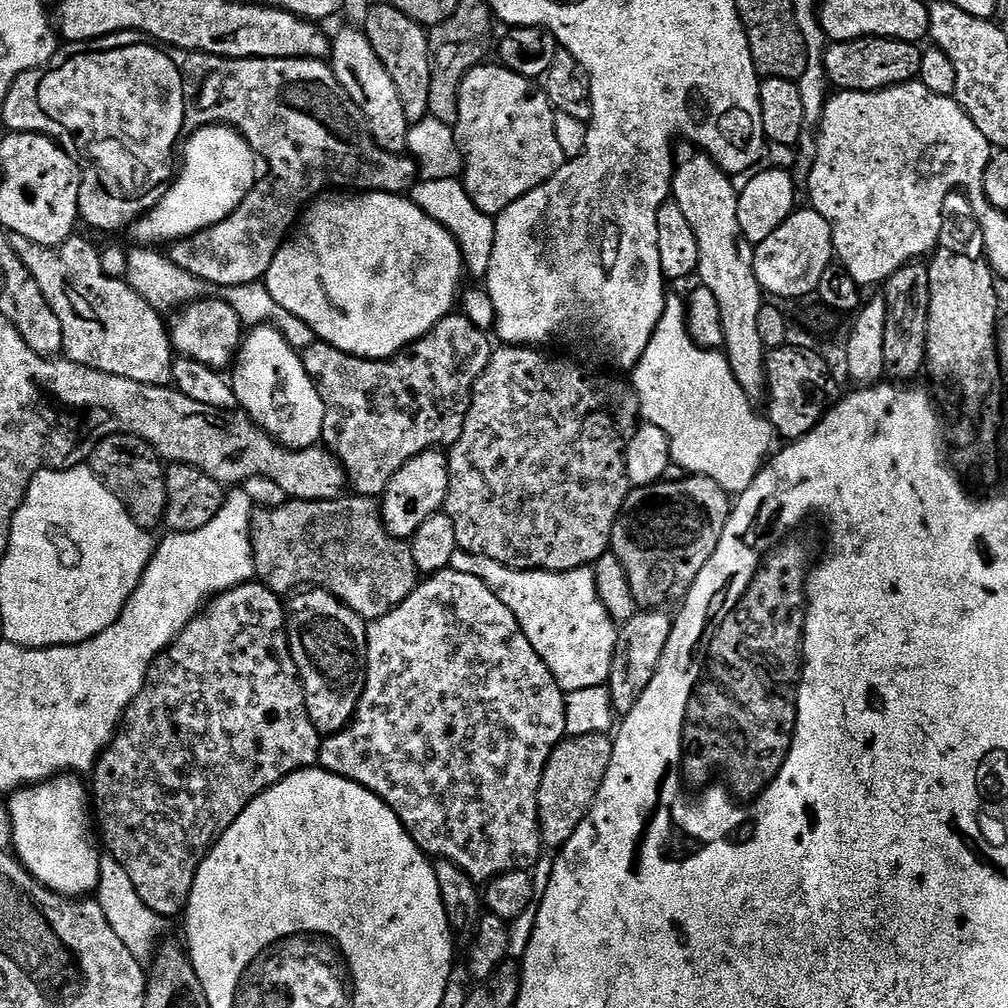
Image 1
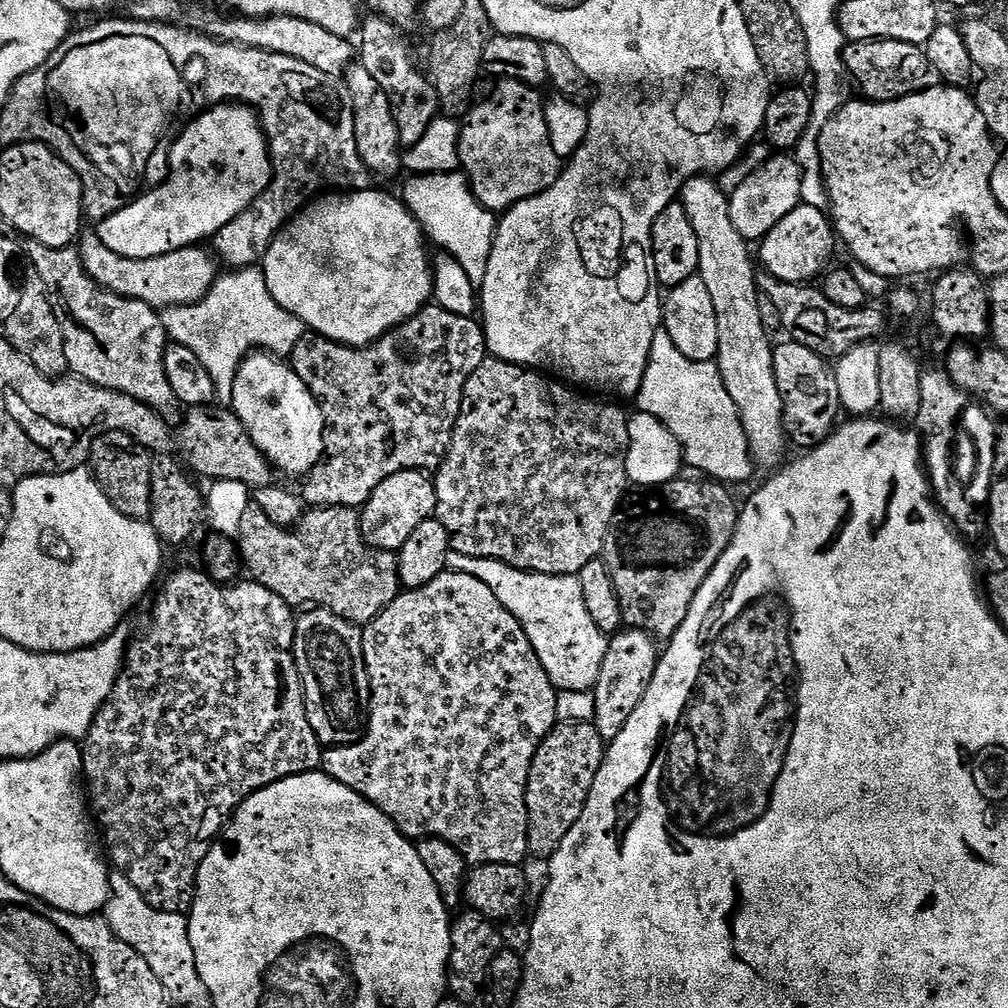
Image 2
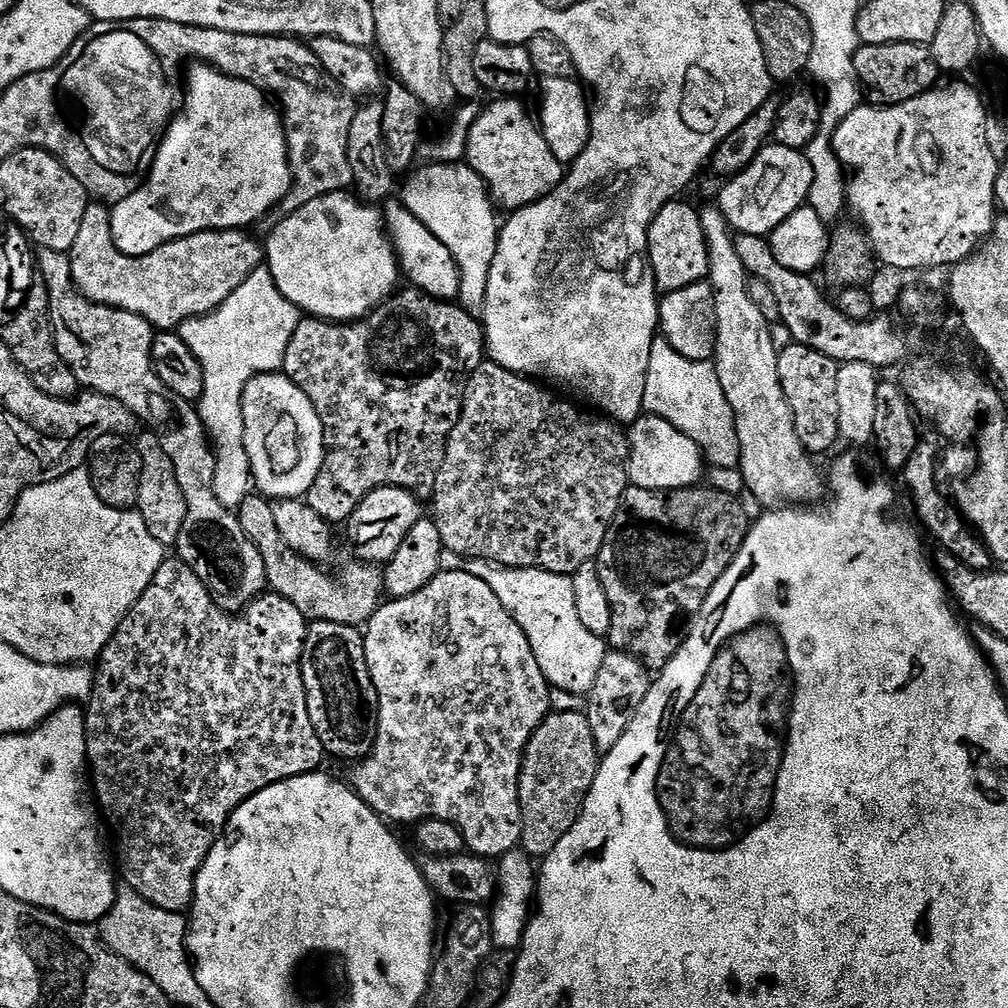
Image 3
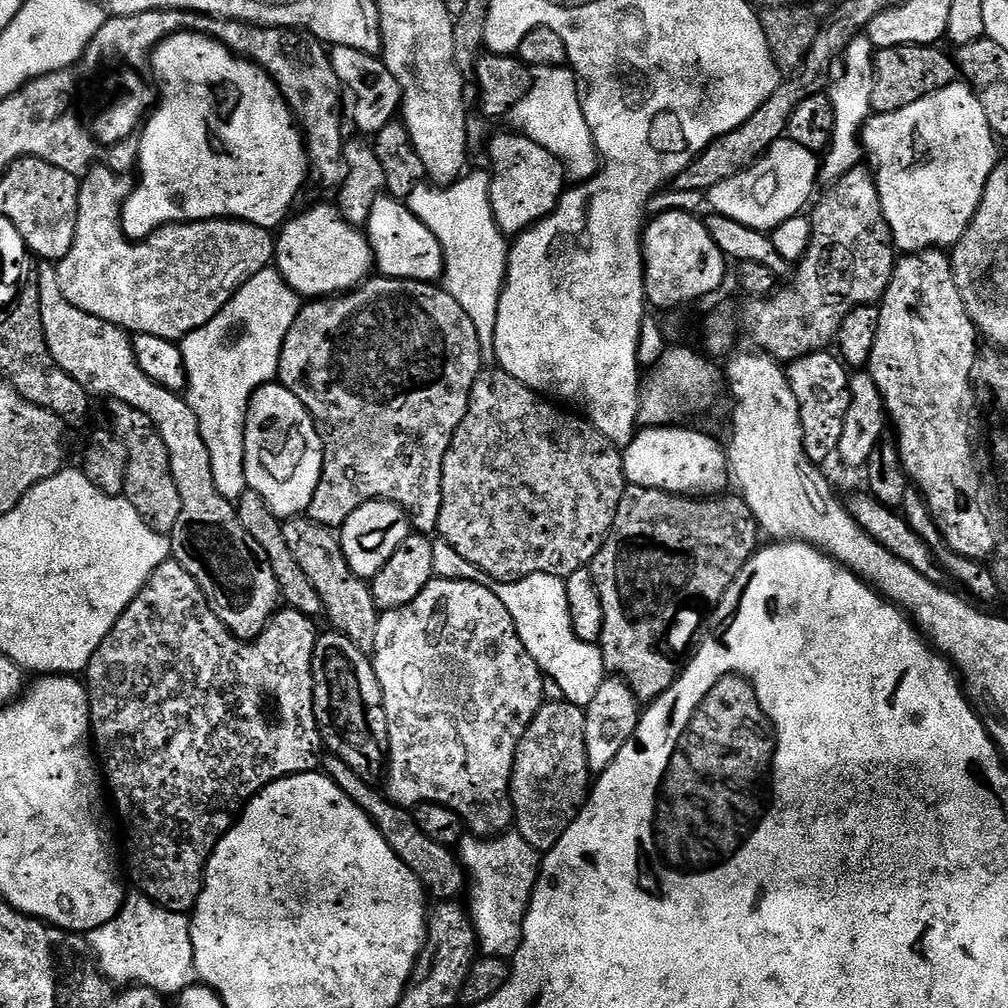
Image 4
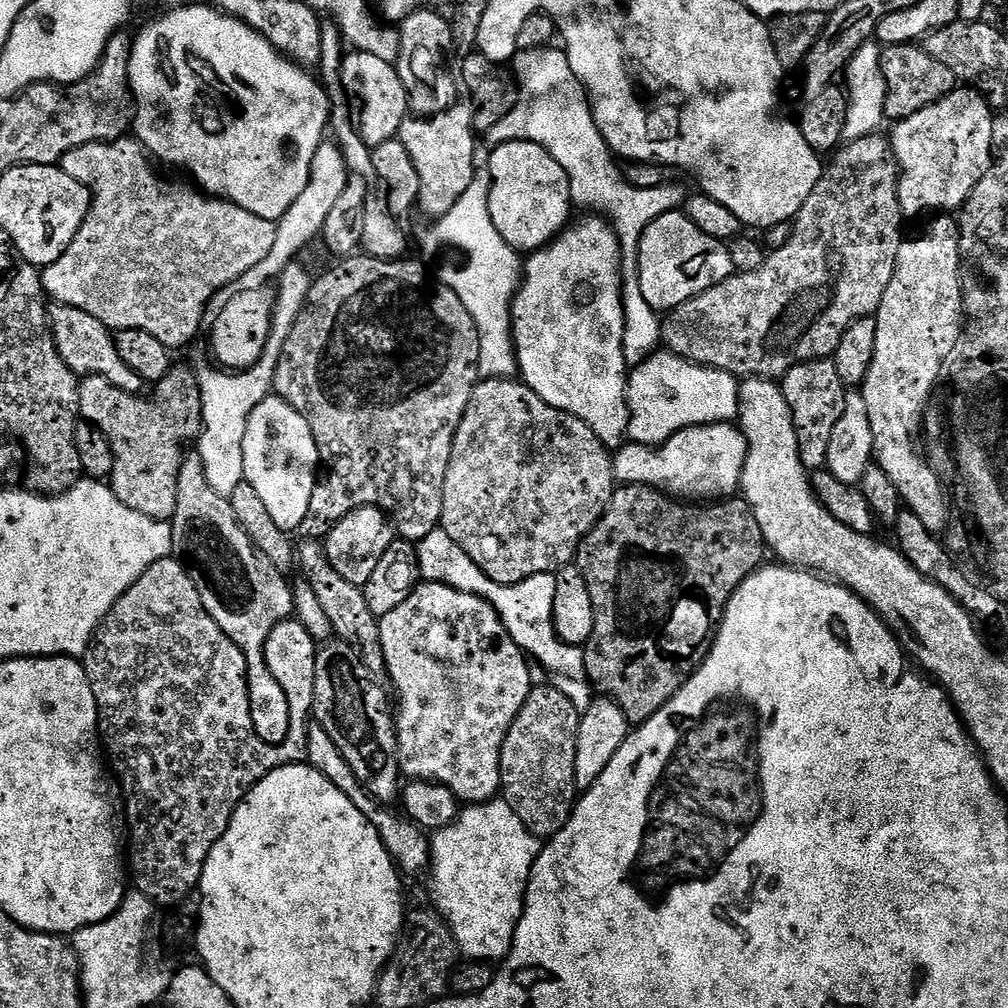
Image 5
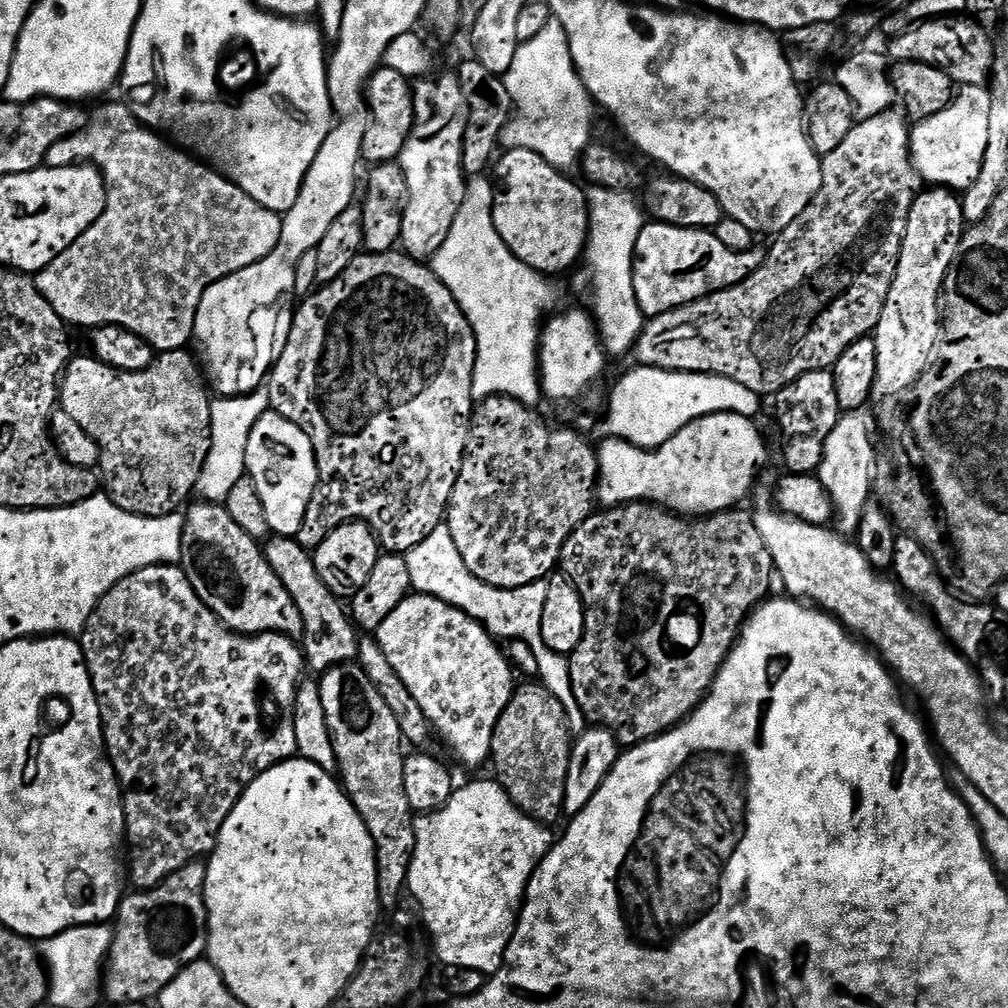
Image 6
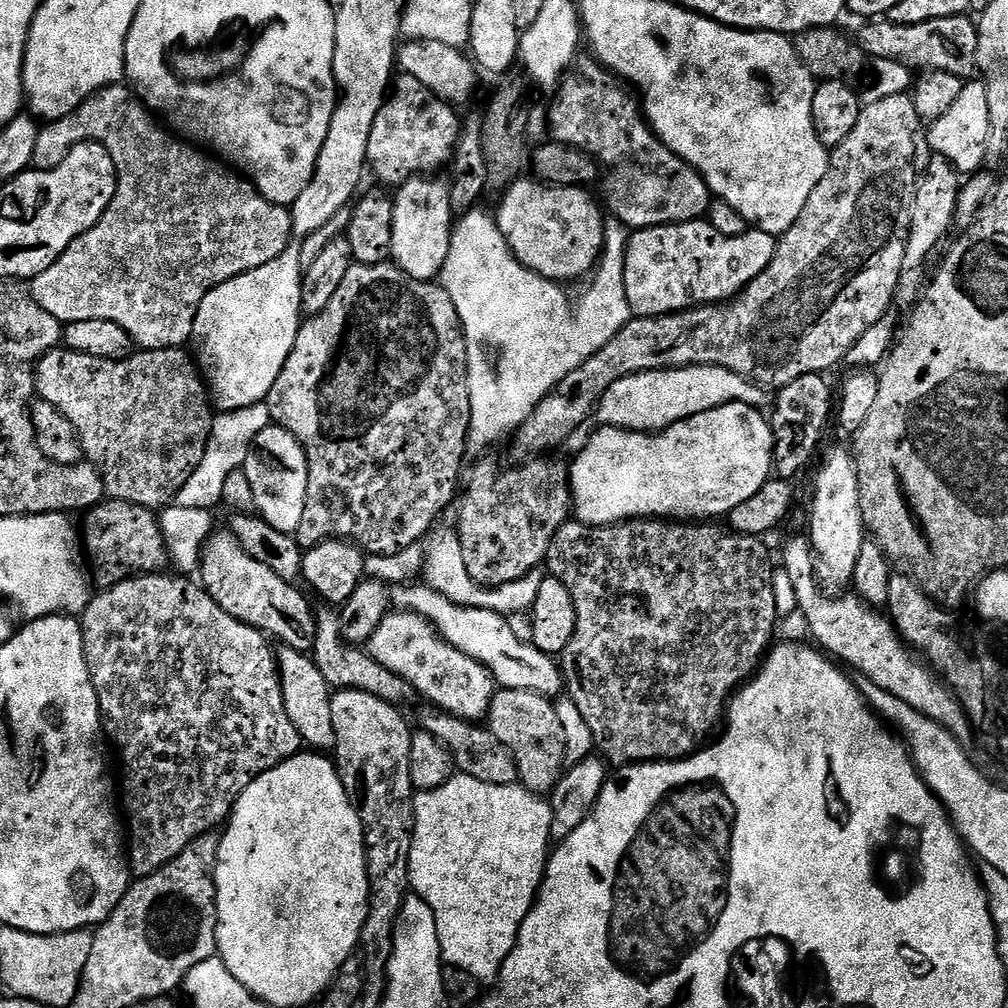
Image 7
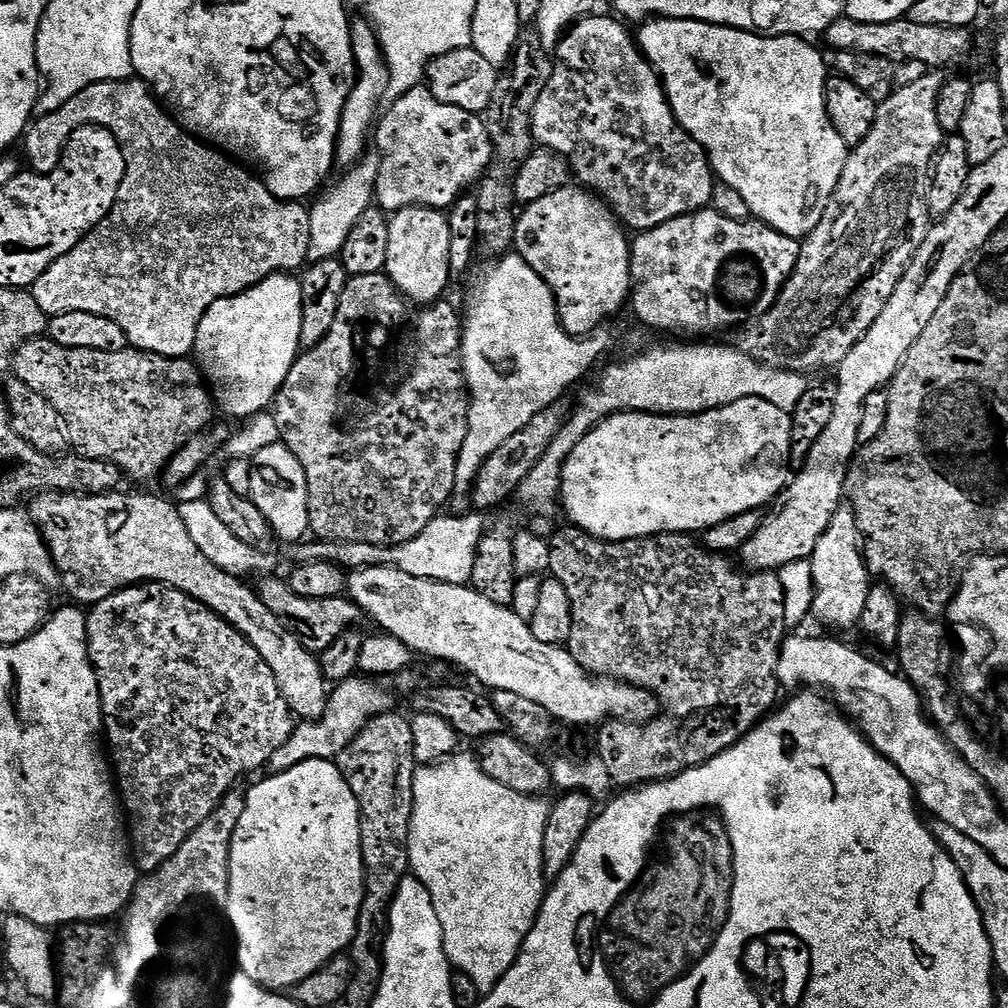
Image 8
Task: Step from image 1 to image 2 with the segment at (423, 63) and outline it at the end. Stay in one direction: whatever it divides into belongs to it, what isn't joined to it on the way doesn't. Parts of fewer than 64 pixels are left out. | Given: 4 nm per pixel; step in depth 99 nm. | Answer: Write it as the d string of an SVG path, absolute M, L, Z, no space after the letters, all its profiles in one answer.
M382 14L365 15L358 32L358 60L386 94L392 107L394 120L398 126L398 138L405 149L410 149L421 141L430 124L441 115L438 94L425 69L416 65L416 56L412 53L412 44L408 41L409 33L399 28L390 18Z

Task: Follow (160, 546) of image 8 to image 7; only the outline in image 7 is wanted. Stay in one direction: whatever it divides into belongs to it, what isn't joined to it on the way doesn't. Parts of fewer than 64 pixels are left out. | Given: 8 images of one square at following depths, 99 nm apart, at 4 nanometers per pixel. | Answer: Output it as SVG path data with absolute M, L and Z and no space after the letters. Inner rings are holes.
M108 500L107 502L101 502L96 505L95 508L91 509L83 517L84 520L84 528L82 524L82 548L84 551L84 548L86 551L89 552L90 555L92 555L92 572L91 575L94 577L96 575L96 580L98 583L100 583L99 587L101 589L107 590L112 587L113 584L120 583L121 580L127 580L137 574L152 574L157 571L156 568L159 566L159 564L168 564L170 557L168 555L168 545L164 542L164 531L160 529L160 521L158 519L157 513L153 511L151 508L143 508L142 506L134 506L130 502L122 502L121 500ZM281 647L275 653L276 667L280 673L280 689L282 702L286 706L286 718L294 722L294 730L298 730L301 741L318 752L330 752L335 749L336 731L334 730L334 714L332 713L333 689L328 687L326 678L322 678L322 670L312 660L311 655L293 648Z

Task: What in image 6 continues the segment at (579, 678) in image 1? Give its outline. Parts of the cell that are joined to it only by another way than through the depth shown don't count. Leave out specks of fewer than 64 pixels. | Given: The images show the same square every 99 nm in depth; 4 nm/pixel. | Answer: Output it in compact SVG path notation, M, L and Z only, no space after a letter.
M446 526L434 529L427 538L418 542L418 546L406 553L406 559L410 566L410 582L419 595L433 596L462 610L501 641L521 640L522 643L529 644L532 656L536 659L536 668L540 671L539 679L550 690L550 694L554 694L554 698L562 702L573 737L584 733L590 722L582 714L578 698L574 698L568 657L550 650L550 646L546 646L546 642L542 640L542 608L546 606L547 580L530 582L530 586L521 588L495 588L474 578L474 574L466 570L466 562L462 562L462 554L458 554L454 538Z

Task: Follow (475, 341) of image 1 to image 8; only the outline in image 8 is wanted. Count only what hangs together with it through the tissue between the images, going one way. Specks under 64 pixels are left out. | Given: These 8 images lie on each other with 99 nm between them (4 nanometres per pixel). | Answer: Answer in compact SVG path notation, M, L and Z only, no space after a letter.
M384 272L353 276L342 290L338 314L334 317L334 326L330 326L330 332L313 348L301 351L290 374L286 374L286 382L278 390L274 401L274 415L280 431L280 443L292 451L298 462L302 462L308 487L308 531L316 540L370 542L370 546L393 548L422 534L424 527L441 515L443 508L440 507L443 504L445 507L451 501L458 454L462 450L462 442L466 442L470 397L462 367L462 316L456 313L454 305L444 303L409 307L405 297L401 296L393 286L392 279Z

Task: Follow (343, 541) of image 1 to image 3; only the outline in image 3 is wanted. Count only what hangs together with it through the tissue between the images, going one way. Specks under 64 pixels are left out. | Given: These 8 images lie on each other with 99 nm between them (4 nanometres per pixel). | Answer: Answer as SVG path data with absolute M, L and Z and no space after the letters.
M253 494L246 497L242 501L242 506L235 509L235 514L240 519L242 530L246 530L250 542L258 546L258 554L262 554L268 588L275 595L286 598L286 602L298 606L298 610L302 610L302 614L309 622L321 620L360 628L367 625L369 618L380 609L386 596L383 567L352 562L344 572L344 584L339 584L324 573L325 569L321 565L313 564L294 550L290 550L290 546L286 546L282 534L278 534L272 505L263 495Z

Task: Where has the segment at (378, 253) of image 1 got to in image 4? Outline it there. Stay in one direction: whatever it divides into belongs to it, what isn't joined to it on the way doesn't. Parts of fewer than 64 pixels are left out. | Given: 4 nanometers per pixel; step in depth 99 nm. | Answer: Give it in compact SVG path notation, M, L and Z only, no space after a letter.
M335 203L316 204L301 216L295 216L279 229L275 237L274 264L285 282L301 297L323 298L351 292L369 279L374 263L367 235L343 220Z

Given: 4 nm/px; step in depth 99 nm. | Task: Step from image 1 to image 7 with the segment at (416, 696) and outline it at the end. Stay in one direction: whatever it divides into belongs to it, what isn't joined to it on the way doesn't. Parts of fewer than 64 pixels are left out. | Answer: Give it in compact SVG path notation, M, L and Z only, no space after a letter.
M399 610L389 611L368 640L366 650L372 655L374 662L386 666L386 670L390 670L396 676L410 682L410 686L414 686L417 697L424 699L425 696L429 700L428 704L435 706L439 711L448 712L452 716L457 716L459 720L469 722L480 722L487 717L494 694L498 691L492 671L486 666L482 666L474 658L462 654L462 650L450 646L440 637L439 632L418 614Z

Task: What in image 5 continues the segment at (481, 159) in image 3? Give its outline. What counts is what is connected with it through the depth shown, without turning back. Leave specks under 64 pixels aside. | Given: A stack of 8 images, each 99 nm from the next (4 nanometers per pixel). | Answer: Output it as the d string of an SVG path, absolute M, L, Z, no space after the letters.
M506 142L491 149L489 156L492 157L488 160L486 171L492 180L492 189L488 201L494 230L498 230L498 234L502 234L504 241L518 254L531 254L546 247L568 227L574 216L572 187L566 170L562 170L562 166L558 166L558 162L554 162L554 158L550 158L550 154L534 142Z

